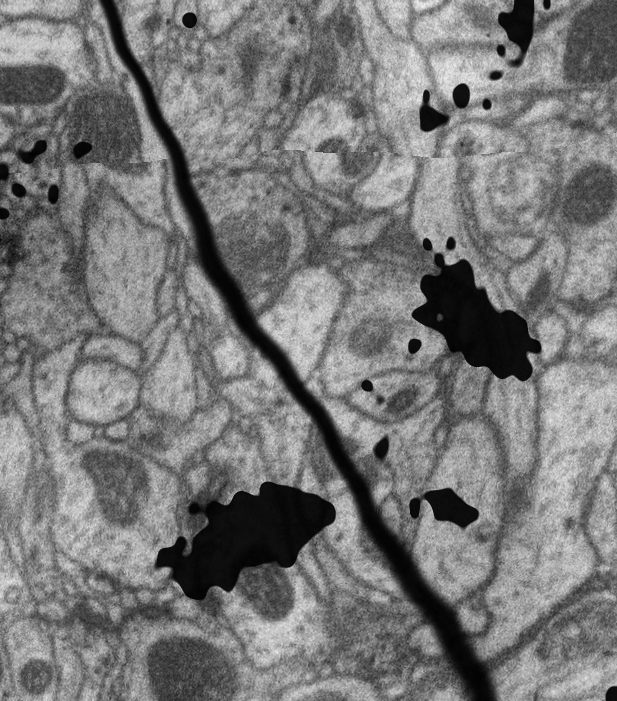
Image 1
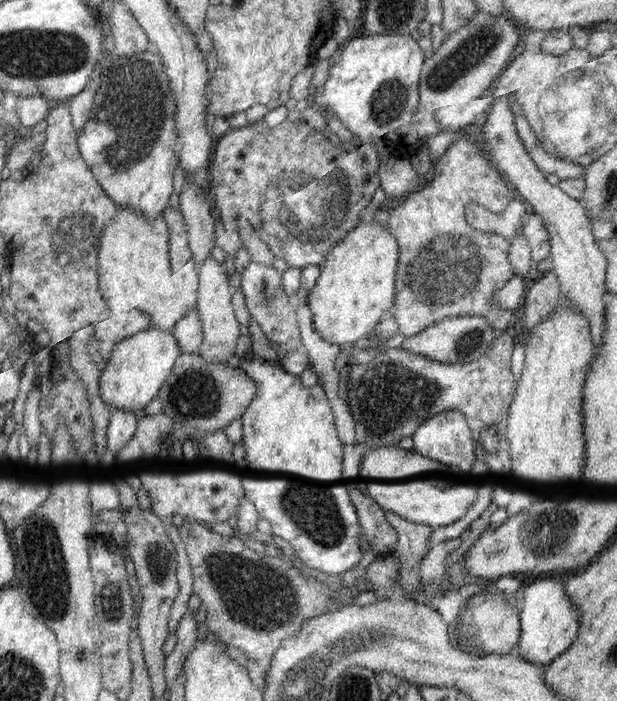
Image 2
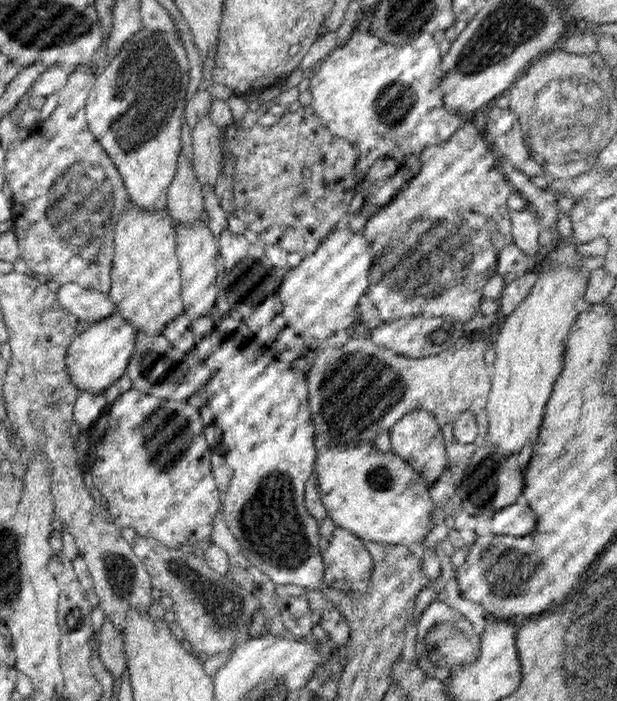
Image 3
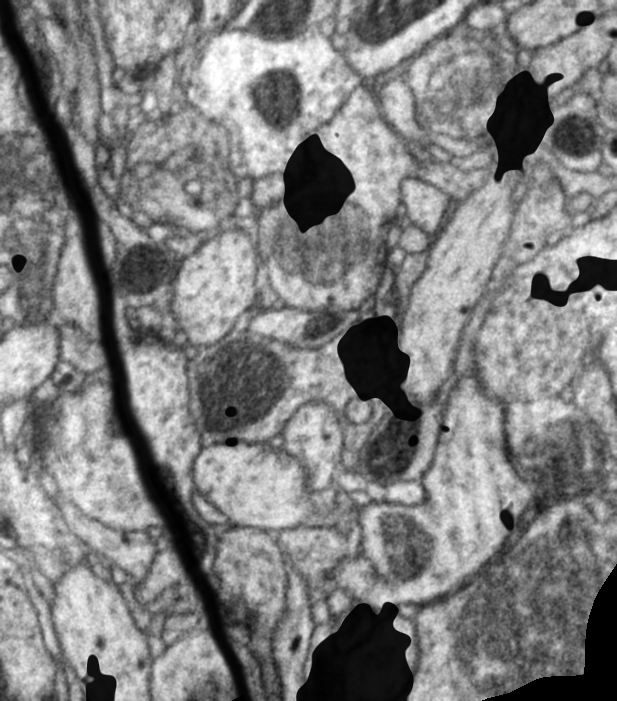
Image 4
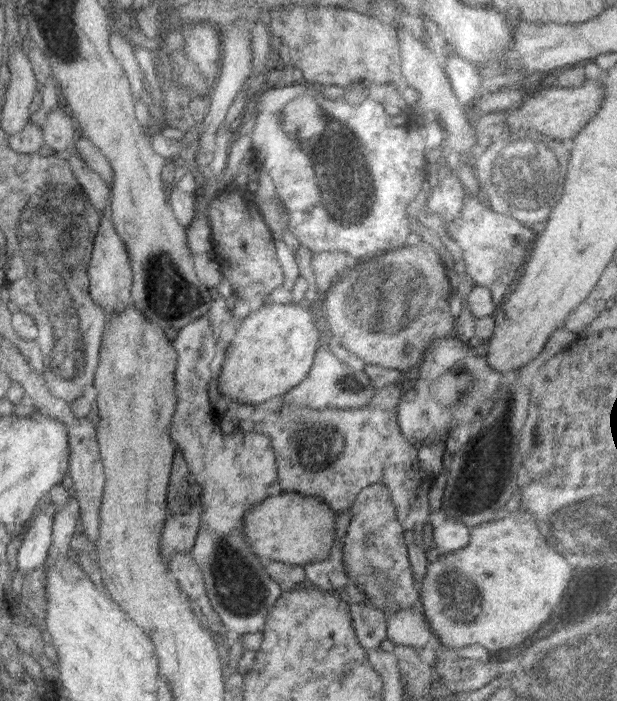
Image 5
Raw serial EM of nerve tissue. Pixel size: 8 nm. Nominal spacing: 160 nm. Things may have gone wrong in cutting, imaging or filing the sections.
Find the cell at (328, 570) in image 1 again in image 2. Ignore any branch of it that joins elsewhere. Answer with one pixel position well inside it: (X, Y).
(414, 539)

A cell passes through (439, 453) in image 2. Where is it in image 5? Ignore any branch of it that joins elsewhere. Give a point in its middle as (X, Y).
(376, 558)

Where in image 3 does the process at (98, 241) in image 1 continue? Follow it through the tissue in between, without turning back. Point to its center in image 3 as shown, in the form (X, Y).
(146, 287)

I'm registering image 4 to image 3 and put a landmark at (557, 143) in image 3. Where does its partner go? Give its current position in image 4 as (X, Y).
(455, 118)

